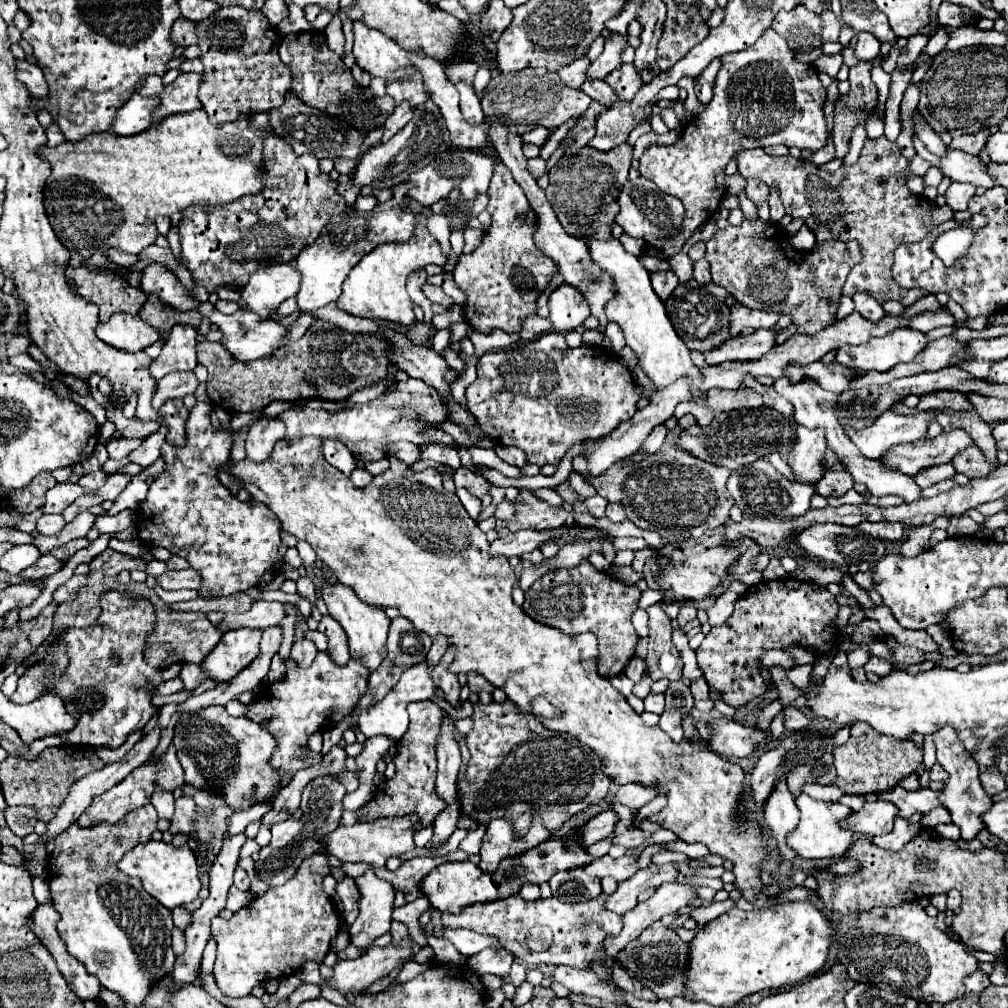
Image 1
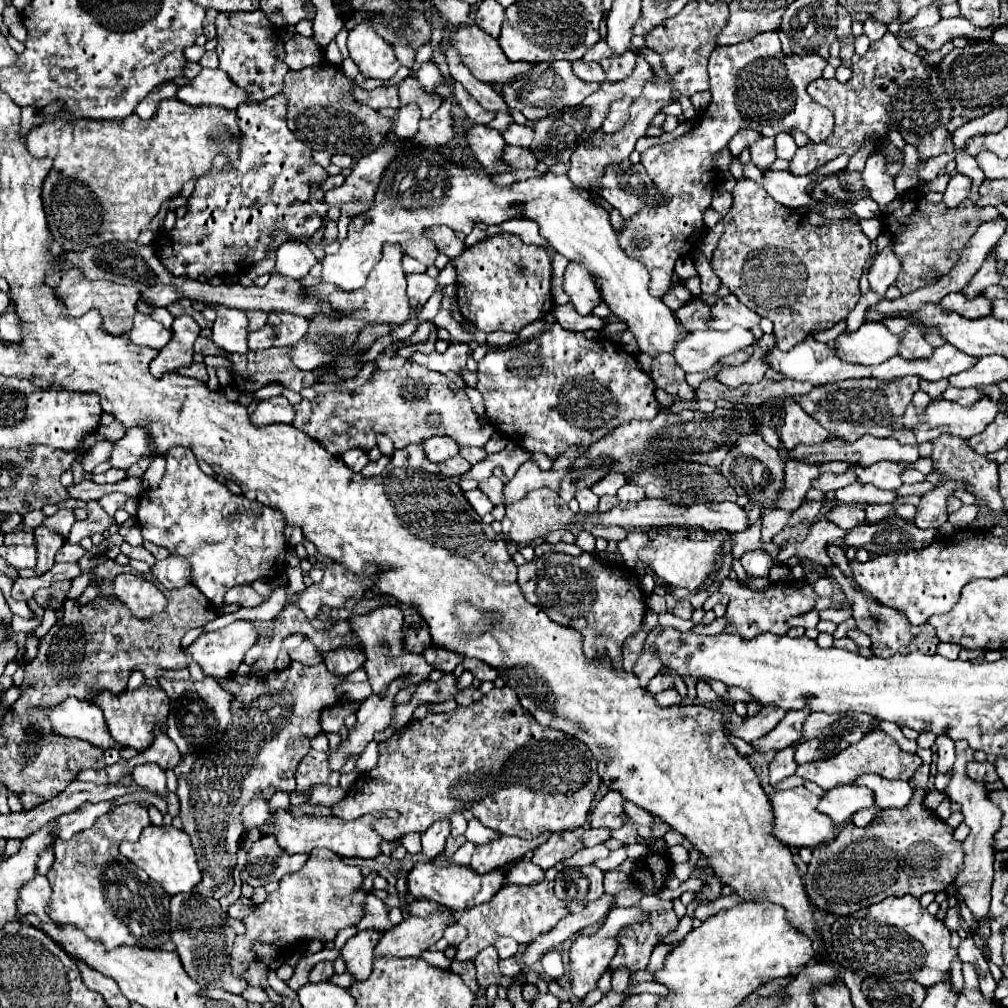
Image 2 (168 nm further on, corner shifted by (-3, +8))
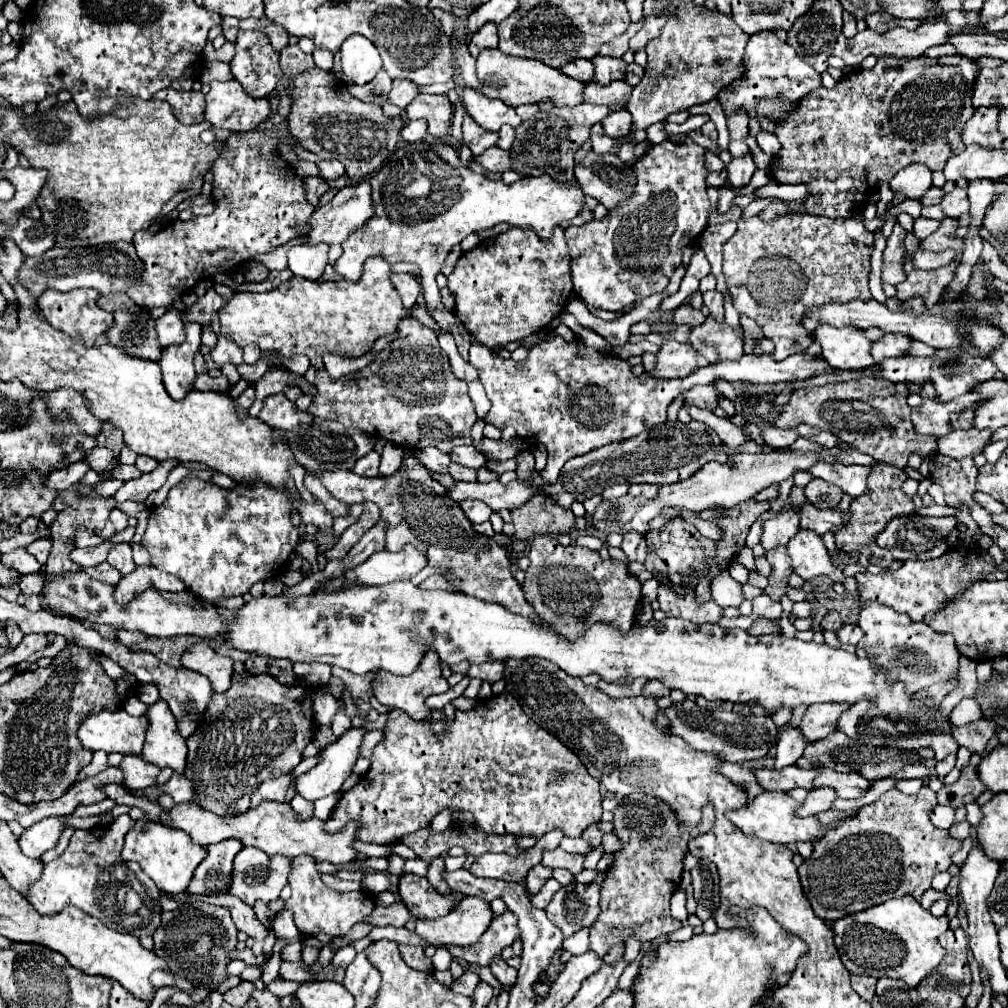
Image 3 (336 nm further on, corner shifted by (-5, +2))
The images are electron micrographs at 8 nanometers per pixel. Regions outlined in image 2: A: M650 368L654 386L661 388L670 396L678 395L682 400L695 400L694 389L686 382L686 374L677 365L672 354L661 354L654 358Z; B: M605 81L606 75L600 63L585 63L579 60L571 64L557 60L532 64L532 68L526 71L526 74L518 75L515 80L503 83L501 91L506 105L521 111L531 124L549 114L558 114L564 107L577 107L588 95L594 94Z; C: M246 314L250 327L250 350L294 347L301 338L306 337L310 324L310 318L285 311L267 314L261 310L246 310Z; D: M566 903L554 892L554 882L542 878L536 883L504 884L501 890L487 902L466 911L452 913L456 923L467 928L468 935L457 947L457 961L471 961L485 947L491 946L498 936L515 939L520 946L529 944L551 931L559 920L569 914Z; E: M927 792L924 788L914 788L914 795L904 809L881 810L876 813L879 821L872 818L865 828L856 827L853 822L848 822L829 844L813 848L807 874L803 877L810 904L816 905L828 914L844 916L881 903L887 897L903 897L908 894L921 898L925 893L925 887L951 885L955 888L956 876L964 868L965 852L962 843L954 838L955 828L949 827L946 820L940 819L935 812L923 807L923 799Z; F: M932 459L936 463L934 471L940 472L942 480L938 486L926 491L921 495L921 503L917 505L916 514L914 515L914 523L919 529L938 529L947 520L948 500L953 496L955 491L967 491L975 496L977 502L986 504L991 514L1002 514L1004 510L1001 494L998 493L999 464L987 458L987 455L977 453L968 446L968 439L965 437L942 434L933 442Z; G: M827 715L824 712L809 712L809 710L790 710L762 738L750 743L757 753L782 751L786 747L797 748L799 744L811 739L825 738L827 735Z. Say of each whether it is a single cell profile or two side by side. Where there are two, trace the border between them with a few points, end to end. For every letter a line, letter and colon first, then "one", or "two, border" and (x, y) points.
A: one
B: two, border (572, 64), (572, 71), (581, 79), (587, 82), (594, 81), (599, 84)
C: two, border (268, 314), (264, 324), (250, 332)
D: one
E: one
F: two, border (940, 484), (948, 478), (956, 478), (962, 480), (970, 491)
G: two, border (810, 712), (801, 725), (801, 736), (793, 745)

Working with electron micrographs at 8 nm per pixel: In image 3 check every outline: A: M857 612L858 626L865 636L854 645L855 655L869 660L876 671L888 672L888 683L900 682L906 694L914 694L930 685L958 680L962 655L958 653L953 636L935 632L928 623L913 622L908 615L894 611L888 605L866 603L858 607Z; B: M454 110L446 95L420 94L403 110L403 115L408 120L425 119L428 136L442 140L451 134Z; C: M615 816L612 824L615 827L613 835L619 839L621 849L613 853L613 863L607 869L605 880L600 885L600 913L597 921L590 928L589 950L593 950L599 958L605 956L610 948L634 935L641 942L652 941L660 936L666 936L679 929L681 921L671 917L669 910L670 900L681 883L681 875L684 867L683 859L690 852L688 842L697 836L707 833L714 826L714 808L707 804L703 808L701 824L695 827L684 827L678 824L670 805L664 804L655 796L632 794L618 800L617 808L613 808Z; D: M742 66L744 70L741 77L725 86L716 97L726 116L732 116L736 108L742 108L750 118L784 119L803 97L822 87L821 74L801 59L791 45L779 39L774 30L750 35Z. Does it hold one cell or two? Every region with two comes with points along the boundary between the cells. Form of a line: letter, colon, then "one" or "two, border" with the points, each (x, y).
A: one
B: one
C: one
D: one

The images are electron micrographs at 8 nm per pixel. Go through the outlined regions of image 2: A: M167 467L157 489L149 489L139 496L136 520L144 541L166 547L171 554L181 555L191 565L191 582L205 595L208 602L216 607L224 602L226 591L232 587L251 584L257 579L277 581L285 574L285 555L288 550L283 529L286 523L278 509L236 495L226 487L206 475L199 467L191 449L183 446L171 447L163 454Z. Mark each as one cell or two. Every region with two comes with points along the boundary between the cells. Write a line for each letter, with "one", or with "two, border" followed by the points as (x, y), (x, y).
A: one

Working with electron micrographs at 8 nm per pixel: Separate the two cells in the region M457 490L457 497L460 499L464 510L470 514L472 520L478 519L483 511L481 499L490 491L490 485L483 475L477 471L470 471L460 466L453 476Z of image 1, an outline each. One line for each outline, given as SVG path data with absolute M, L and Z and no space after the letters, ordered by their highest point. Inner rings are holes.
M460 466L453 476L453 481L457 488L466 488L472 495L482 498L490 491L490 485L483 475L479 475L477 471L470 471Z
M457 488L455 493L457 493L457 497L460 499L462 506L464 506L464 510L470 514L470 518L472 520L478 519L483 511L481 499L472 495L466 488Z

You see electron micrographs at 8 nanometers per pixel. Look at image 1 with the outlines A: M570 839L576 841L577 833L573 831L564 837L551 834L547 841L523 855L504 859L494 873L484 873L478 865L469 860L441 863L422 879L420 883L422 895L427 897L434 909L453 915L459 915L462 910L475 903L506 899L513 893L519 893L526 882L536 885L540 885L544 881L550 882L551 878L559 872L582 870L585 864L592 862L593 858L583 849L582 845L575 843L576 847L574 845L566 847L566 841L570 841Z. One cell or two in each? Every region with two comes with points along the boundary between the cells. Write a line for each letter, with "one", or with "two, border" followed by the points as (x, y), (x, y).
A: one

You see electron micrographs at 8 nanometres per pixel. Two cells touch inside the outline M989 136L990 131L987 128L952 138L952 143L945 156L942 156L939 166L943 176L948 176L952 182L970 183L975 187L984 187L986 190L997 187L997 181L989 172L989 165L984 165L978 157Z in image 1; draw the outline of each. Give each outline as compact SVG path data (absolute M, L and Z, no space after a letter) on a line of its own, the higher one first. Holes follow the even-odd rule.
M988 128L976 133L964 134L961 137L952 138L949 148L965 151L971 155L978 155L984 149L989 136Z
M948 148L945 156L941 158L939 170L943 176L951 178L952 182L970 183L986 190L997 187L997 181L989 172L989 165L984 165L978 156Z

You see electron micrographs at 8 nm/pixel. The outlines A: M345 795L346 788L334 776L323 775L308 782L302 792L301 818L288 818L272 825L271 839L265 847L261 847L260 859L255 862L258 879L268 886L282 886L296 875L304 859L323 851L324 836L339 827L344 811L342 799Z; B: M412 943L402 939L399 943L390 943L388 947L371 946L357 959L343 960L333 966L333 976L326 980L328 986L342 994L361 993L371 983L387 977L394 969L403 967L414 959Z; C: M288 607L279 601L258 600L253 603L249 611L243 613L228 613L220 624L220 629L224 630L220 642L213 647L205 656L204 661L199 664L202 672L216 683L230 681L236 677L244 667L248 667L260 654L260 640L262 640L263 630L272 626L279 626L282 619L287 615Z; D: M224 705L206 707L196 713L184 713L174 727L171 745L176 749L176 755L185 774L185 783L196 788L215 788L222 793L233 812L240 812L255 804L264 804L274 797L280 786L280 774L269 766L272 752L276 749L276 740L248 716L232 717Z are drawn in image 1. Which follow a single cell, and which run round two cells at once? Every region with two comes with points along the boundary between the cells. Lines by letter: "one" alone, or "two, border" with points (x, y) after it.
A: one
B: one
C: two, border (224, 630), (241, 627), (262, 630)
D: one

